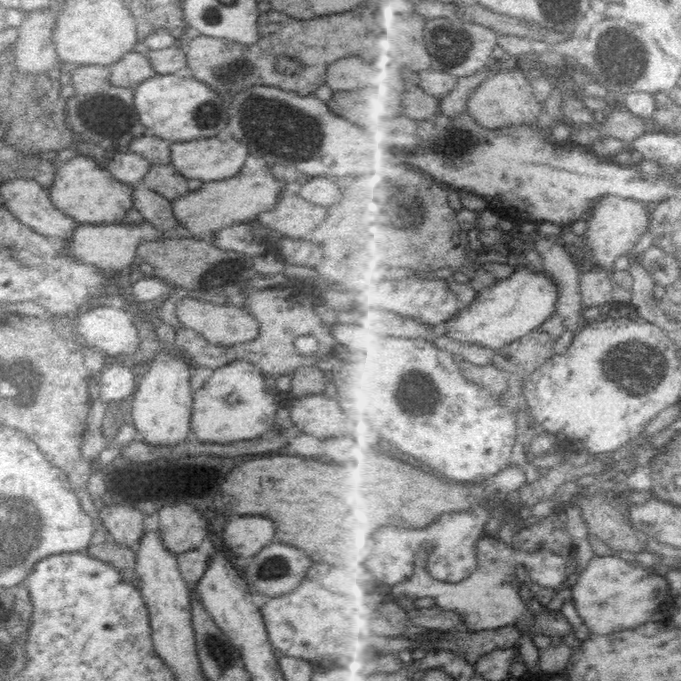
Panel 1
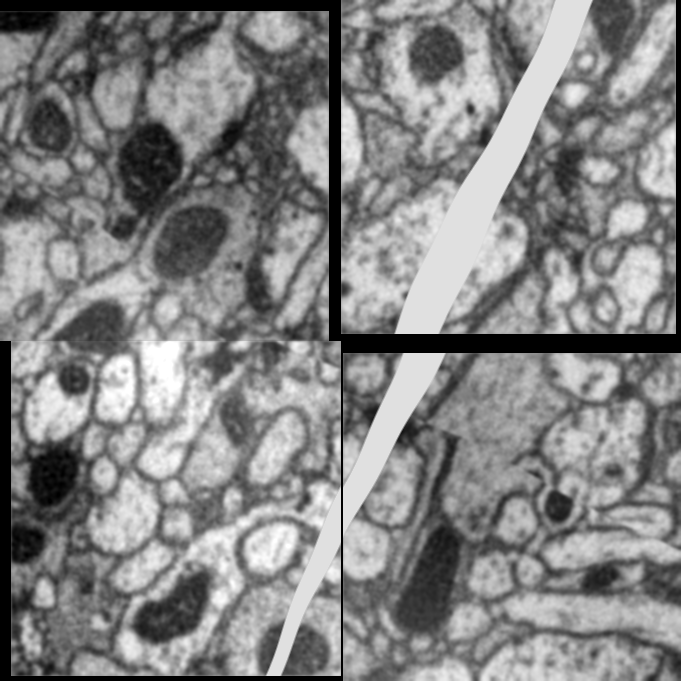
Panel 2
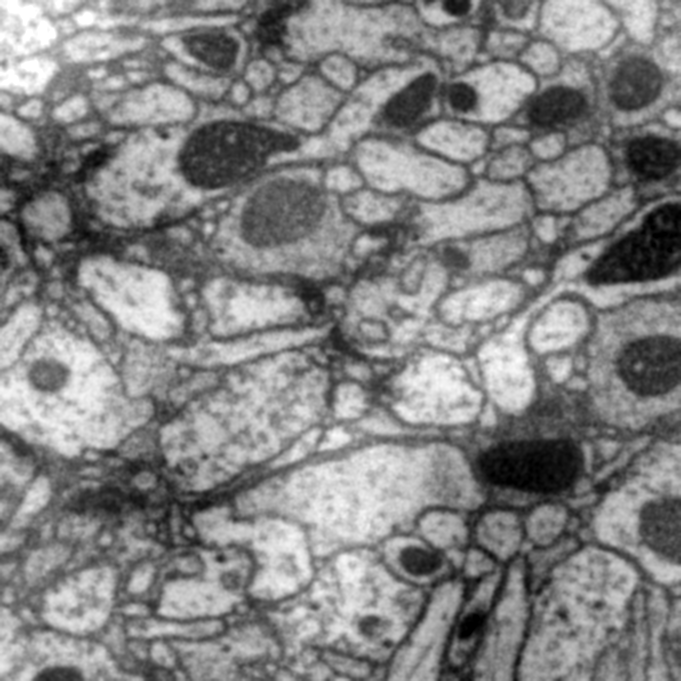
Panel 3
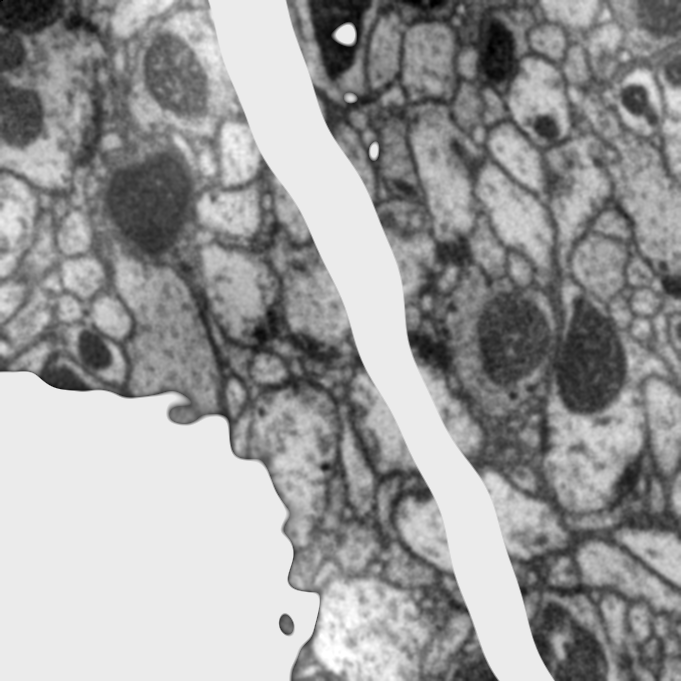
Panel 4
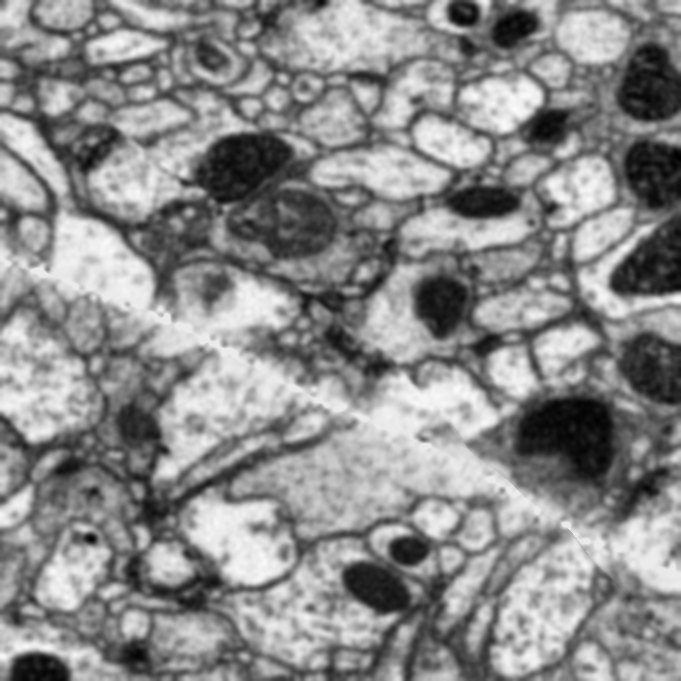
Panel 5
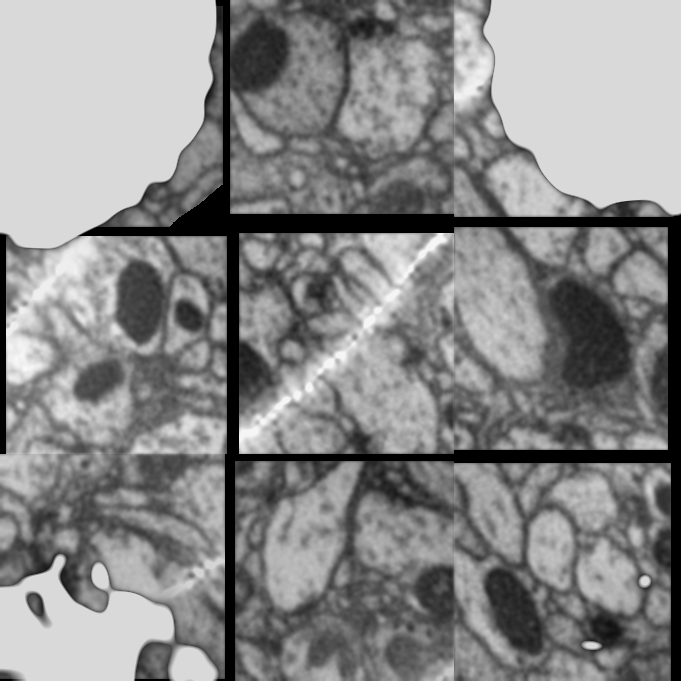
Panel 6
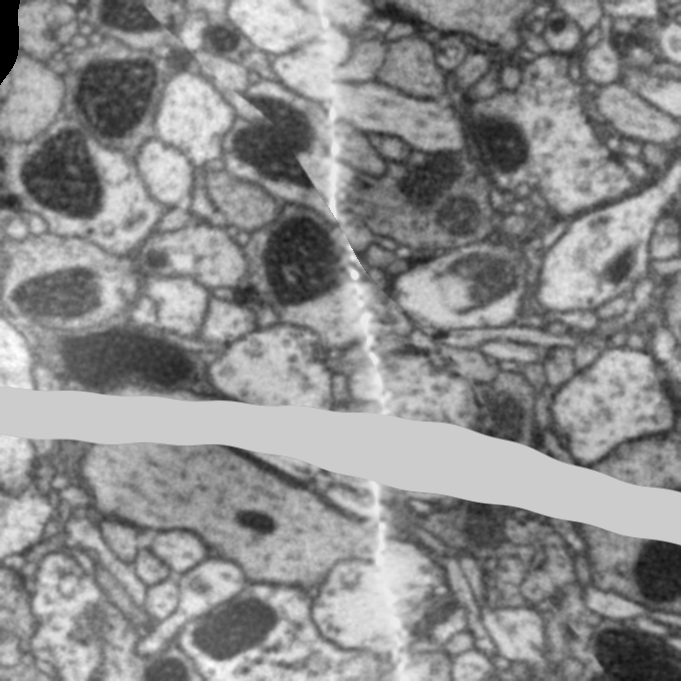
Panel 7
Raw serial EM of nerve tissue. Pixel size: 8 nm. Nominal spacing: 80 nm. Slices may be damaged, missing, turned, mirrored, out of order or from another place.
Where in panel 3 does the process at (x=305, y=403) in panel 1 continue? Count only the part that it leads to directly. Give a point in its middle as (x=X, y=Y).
(x=350, y=400)

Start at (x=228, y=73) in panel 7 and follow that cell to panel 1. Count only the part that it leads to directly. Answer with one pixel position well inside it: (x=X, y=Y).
(x=163, y=179)

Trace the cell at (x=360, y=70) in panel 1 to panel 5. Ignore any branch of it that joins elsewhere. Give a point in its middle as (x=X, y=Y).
(x=365, y=91)

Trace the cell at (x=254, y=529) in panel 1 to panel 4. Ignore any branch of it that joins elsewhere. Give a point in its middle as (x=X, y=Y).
(x=110, y=318)

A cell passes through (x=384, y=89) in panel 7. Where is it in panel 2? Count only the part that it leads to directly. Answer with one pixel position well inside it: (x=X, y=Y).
(x=162, y=350)

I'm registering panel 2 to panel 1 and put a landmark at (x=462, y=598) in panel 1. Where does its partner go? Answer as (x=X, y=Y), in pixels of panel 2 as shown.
(x=637, y=306)

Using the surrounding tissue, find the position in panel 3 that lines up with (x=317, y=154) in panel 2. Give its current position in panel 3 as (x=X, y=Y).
(x=162, y=305)

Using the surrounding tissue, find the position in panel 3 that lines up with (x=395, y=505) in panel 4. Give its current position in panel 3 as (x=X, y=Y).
(x=167, y=329)

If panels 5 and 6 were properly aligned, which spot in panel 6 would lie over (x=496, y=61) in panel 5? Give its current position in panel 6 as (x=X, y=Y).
(x=645, y=558)

